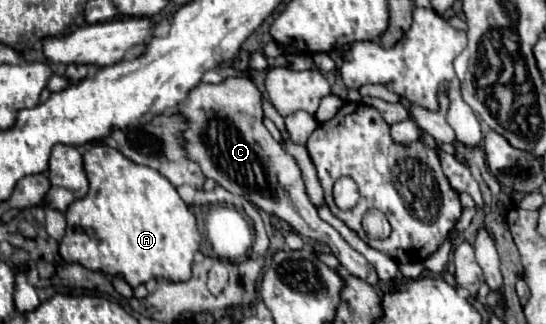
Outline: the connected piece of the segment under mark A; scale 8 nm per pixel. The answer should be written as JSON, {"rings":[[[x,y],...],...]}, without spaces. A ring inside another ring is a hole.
{"rings":[[[102,142],[84,154],[84,172],[90,190],[66,212],[68,228],[60,242],[60,256],[88,270],[122,276],[132,288],[150,278],[186,282],[192,276],[194,252],[200,248],[200,232],[176,188],[154,168],[134,164]],[[78,230],[84,234],[82,246],[76,246]]]}

